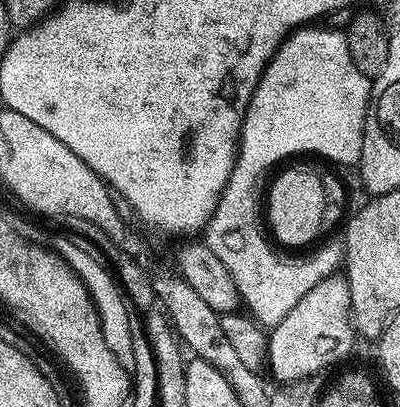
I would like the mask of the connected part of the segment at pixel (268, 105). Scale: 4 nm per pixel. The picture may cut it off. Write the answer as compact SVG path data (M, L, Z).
M301 26L288 33L264 67L260 81L256 83L256 89L248 99L248 108L244 111L240 142L236 149L236 164L230 170L230 178L206 225L206 243L210 250L214 250L214 254L218 254L222 266L230 270L230 278L234 278L234 286L238 288L243 307L261 326L275 326L282 322L282 318L286 318L286 314L290 314L290 310L298 306L302 294L314 290L318 282L333 275L344 262L344 242L340 238L322 245L309 260L279 260L275 252L277 249L270 243L262 227L260 179L263 178L264 171L271 164L278 163L283 156L292 156L295 152L317 152L325 161L331 162L334 132L338 128L338 100L350 100L350 72L354 66L354 58L350 58L348 37L343 31L316 27L320 26Z

